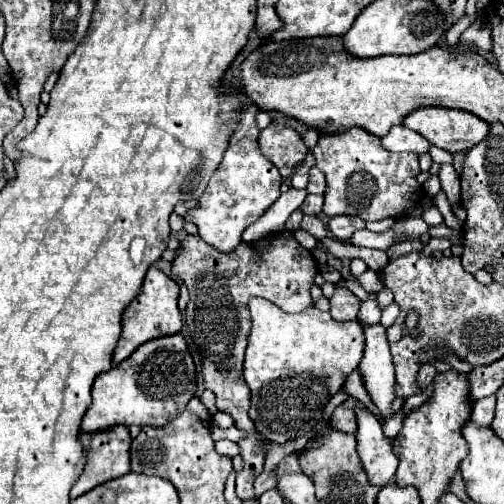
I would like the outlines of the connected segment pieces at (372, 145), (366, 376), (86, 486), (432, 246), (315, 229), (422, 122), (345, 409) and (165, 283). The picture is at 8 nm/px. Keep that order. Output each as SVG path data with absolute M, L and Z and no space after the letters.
M361 127L347 129L343 133L321 135L313 149L317 167L327 177L323 213L333 215L357 215L365 221L381 221L385 217L403 217L407 207L413 207L423 199L423 189L415 181L419 175L417 153L393 153L381 147L379 139Z
M363 323L365 329L365 355L359 363L359 371L363 377L363 385L371 397L371 401L377 405L377 409L383 415L383 425L395 415L393 413L393 401L395 401L395 373L393 373L393 361L389 353L387 343L387 327L381 323L369 325Z
M111 427L95 435L81 433L79 441L85 447L87 463L79 481L71 489L71 499L77 499L105 481L129 473L131 437L125 427Z
M431 239L419 253L421 255L433 255L433 251L445 251L451 247L449 239Z
M305 215L303 221L301 221L301 229L311 233L317 241L323 241L327 237L327 229L325 229L325 223L319 219L319 217L309 217Z
M419 107L403 119L403 125L407 129L413 129L419 135L423 135L435 147L441 147L449 153L467 151L467 147L473 147L475 143L479 143L489 133L489 123L487 121L475 117L473 113L461 111L461 109L447 109L447 107Z
M349 397L347 401L343 401L331 415L331 429L337 431L345 431L345 433L355 433L357 431L357 423L355 423L355 403L357 399Z
M149 267L137 297L125 307L127 311L123 311L121 337L113 353L113 365L119 365L123 359L127 359L139 345L151 339L175 335L181 331L183 321L181 321L181 313L177 307L177 297L179 297L179 285L171 277L167 277L163 271L159 271L157 267Z

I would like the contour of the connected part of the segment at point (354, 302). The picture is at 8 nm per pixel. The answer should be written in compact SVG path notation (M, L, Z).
M335 285L335 293L329 299L329 303L331 303L329 313L337 321L353 321L353 319L357 319L357 311L359 311L361 301L347 287Z

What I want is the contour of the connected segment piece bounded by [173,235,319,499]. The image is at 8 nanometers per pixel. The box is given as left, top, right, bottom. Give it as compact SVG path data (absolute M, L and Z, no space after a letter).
M187 235L181 241L179 255L173 261L173 275L189 289L185 323L201 355L201 375L205 389L215 393L217 409L231 415L235 427L247 433L239 441L243 457L243 469L237 473L239 499L255 499L253 481L263 471L265 463L265 443L249 417L251 393L243 379L243 355L251 329L247 299L261 297L287 313L299 313L313 305L309 289L317 271L319 269L313 255L293 237L285 235L271 235L269 239L261 239L253 245L241 243L231 253L219 253L211 245L203 243L199 235Z

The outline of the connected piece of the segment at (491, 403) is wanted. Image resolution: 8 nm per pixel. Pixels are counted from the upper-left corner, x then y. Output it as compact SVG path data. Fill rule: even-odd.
M495 395L491 397L483 397L479 401L473 403L473 411L471 411L471 421L479 427L489 427L495 415Z

